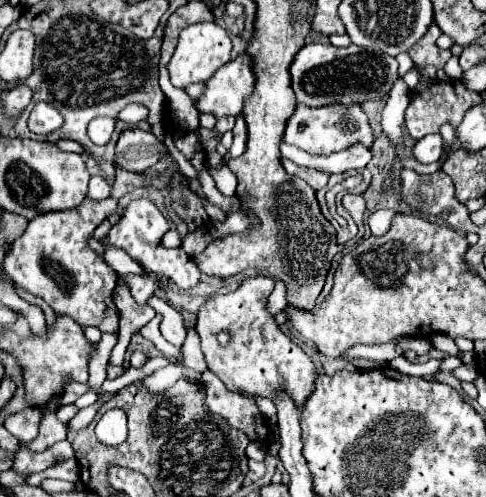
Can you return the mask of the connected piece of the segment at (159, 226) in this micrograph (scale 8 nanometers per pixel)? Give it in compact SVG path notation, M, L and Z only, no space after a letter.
M145 197L133 199L125 209L123 215L119 217L119 221L111 227L111 231L107 233L107 237L101 241L103 245L111 245L117 249L123 249L133 261L137 261L147 273L159 273L165 275L167 279L175 281L177 287L181 289L191 289L195 285L199 285L199 277L201 271L195 265L193 257L187 255L183 249L167 249L161 245L161 237L169 231L169 221L167 217L159 211L159 207Z

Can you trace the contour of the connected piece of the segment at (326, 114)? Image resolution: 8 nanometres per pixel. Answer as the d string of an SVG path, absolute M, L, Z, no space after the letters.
M297 105L293 117L287 121L287 129L283 141L295 145L311 155L331 155L349 147L355 141L371 147L373 131L367 123L367 115L359 105L327 105L327 107L307 107Z

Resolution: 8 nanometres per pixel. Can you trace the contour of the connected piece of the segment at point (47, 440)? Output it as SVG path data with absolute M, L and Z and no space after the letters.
M55 412L46 413L42 416L37 439L33 439L27 447L35 453L41 453L49 449L53 443L57 443L57 439L65 439L65 433L67 433L67 423L60 422Z

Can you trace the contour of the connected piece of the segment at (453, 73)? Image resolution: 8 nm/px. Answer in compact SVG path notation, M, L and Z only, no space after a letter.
M451 57L451 59L445 63L445 73L447 73L451 79L461 79L461 77L463 77L463 69L461 69L457 57Z

